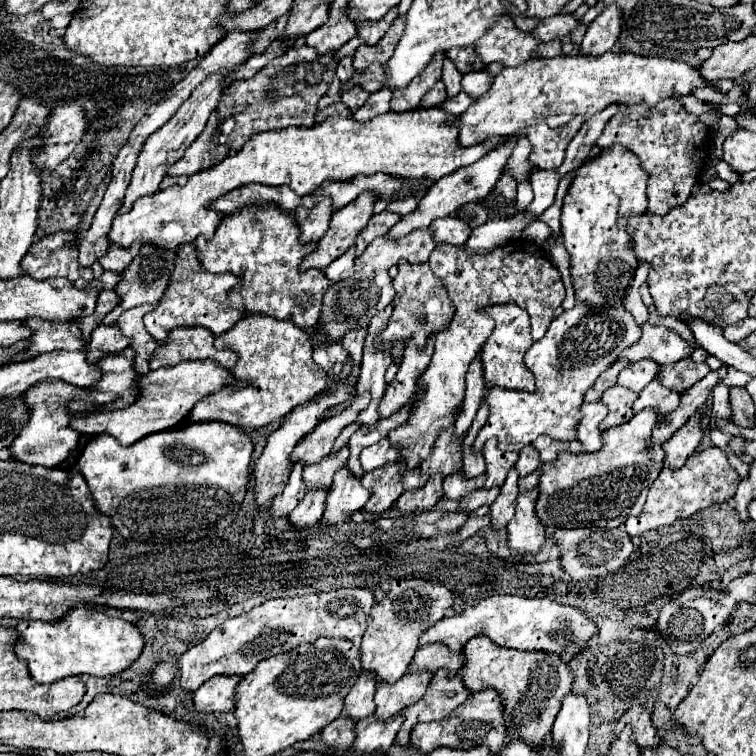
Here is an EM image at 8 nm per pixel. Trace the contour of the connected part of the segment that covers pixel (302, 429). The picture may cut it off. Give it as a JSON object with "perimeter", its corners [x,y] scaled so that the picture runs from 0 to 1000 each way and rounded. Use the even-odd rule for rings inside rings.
{"perimeter":[[[456,505],[443,508],[443,513],[438,516],[438,524],[422,526],[419,532],[406,532],[406,534],[401,534],[401,537],[393,537],[393,540],[382,548],[382,553],[374,558],[374,563],[372,563],[369,569],[364,569],[364,571],[356,577],[353,590],[351,590],[345,606],[337,611],[337,622],[335,622],[335,638],[337,638],[337,643],[335,643],[335,659],[337,659],[337,672],[340,672],[340,675],[356,669],[356,664],[377,646],[380,630],[382,630],[382,601],[388,598],[390,587],[393,587],[406,571],[411,571],[411,569],[422,561],[422,556],[430,550],[430,542],[435,542],[438,537],[446,537],[446,534],[451,534],[451,532],[456,532],[456,529],[459,529],[459,511],[456,511]]]}

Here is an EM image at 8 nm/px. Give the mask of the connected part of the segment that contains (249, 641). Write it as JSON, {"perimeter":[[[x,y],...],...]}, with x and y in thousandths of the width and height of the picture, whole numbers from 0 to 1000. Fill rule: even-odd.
{"perimeter":[[[443,778],[425,786],[356,794],[337,802],[329,812],[298,820],[292,828],[276,836],[269,849],[242,862],[234,873],[237,907],[245,915],[258,915],[269,902],[290,892],[327,894],[345,873],[369,862],[382,862],[398,852],[411,852],[425,841],[475,849],[493,799],[493,786],[485,778]]]}

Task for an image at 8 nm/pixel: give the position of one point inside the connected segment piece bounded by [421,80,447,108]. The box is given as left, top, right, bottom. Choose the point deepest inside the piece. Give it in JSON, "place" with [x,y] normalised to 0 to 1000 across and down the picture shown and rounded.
{"place":[578,124]}

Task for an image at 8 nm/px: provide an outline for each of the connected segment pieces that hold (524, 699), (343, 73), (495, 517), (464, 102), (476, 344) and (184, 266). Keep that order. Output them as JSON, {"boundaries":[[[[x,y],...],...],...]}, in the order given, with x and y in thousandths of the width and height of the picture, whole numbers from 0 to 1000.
{"boundaries":[[[[628,841],[612,854],[612,884],[607,894],[620,915],[634,915],[649,907],[665,926],[665,952],[671,963],[671,979],[692,979],[705,989],[716,989],[729,971],[731,952],[742,937],[745,921],[755,915],[758,892],[753,881],[734,865],[724,862],[681,862],[660,857],[642,841]]],[[[454,74],[454,77],[448,79],[448,85],[446,85],[443,95],[446,95],[446,103],[448,103],[451,108],[454,108],[454,106],[462,106],[462,103],[464,103],[464,98],[470,95],[470,93],[467,93],[467,87],[464,87],[464,77],[462,77],[462,74]]],[[[676,622],[671,627],[668,640],[663,643],[663,651],[657,661],[649,667],[649,698],[652,701],[665,701],[671,690],[679,685],[681,677],[681,659],[684,659],[684,622]]],[[[607,122],[604,127],[599,127],[599,130],[589,132],[581,143],[583,143],[583,146],[589,146],[589,148],[594,148],[594,151],[599,151],[599,153],[604,153],[604,151],[615,148],[615,146],[623,140],[623,135],[626,135],[626,130],[623,130],[623,127],[618,127],[615,122]]],[[[681,317],[679,323],[655,328],[647,336],[615,336],[607,325],[578,323],[567,341],[567,352],[575,365],[586,370],[586,378],[591,378],[597,399],[602,402],[602,418],[591,437],[575,442],[575,466],[570,481],[557,495],[557,508],[544,532],[538,561],[517,569],[512,577],[520,590],[530,590],[525,614],[533,614],[538,622],[552,619],[565,608],[565,603],[570,603],[581,571],[594,566],[602,556],[604,540],[612,532],[615,492],[652,437],[652,423],[639,413],[639,407],[681,399],[700,413],[702,444],[705,450],[713,450],[731,423],[731,410],[747,394],[739,357],[726,347],[713,325],[694,317]]],[[[239,323],[234,328],[234,339],[231,339],[231,354],[224,365],[224,376],[221,376],[221,386],[216,389],[216,394],[210,397],[210,402],[205,405],[205,410],[194,413],[189,426],[194,439],[210,452],[216,455],[216,450],[221,450],[221,439],[237,431],[266,431],[279,437],[284,444],[300,439],[319,418],[321,410],[319,407],[300,407],[298,405],[298,394],[303,389],[303,384],[313,376],[313,365],[308,362],[282,362],[282,360],[271,360],[258,339],[258,325],[255,323]]]]}

